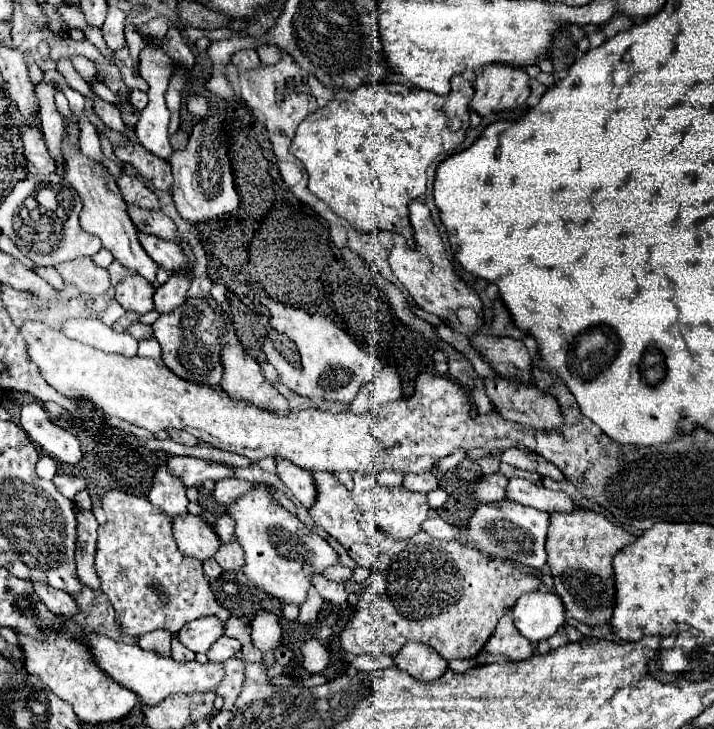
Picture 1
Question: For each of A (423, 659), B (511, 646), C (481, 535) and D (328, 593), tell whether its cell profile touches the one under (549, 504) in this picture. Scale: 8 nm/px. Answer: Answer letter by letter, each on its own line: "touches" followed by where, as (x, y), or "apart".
A: apart
B: apart
C: touches (529, 506)
D: apart

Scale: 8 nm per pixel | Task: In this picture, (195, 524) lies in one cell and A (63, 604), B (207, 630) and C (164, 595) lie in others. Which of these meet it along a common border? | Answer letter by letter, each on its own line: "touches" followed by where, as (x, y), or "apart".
A: apart
B: apart
C: touches (179, 549)

